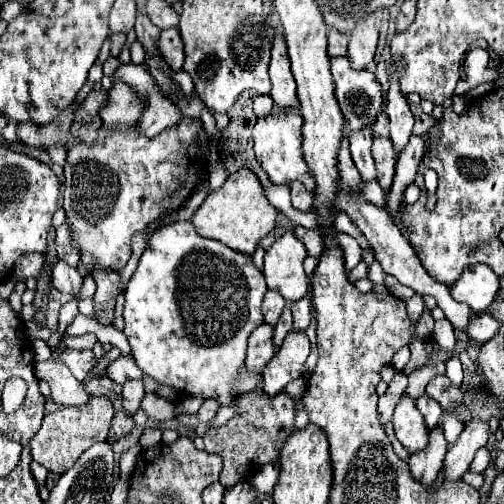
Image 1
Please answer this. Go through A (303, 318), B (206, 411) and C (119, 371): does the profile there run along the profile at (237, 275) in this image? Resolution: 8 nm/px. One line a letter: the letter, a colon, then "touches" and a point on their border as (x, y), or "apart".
A: apart
B: touches (213, 399)
C: touches (138, 366)

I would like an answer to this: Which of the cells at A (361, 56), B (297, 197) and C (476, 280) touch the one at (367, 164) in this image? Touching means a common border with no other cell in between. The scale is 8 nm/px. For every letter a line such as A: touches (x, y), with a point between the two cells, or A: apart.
A: apart
B: apart
C: apart

